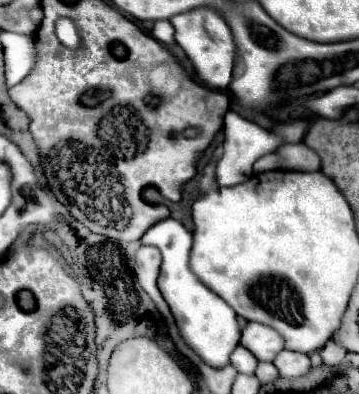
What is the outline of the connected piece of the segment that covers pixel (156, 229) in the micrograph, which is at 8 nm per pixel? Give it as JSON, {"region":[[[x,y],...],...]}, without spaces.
{"region":[[[164,219],[156,225],[152,225],[144,237],[144,245],[154,245],[162,251],[162,267],[158,277],[158,287],[170,305],[170,311],[176,319],[176,325],[180,329],[182,339],[204,359],[210,367],[226,367],[230,363],[230,353],[236,349],[240,341],[240,325],[236,311],[212,289],[208,289],[200,279],[192,273],[188,265],[190,249],[192,249],[192,233],[186,231],[186,227],[176,219]]]}

